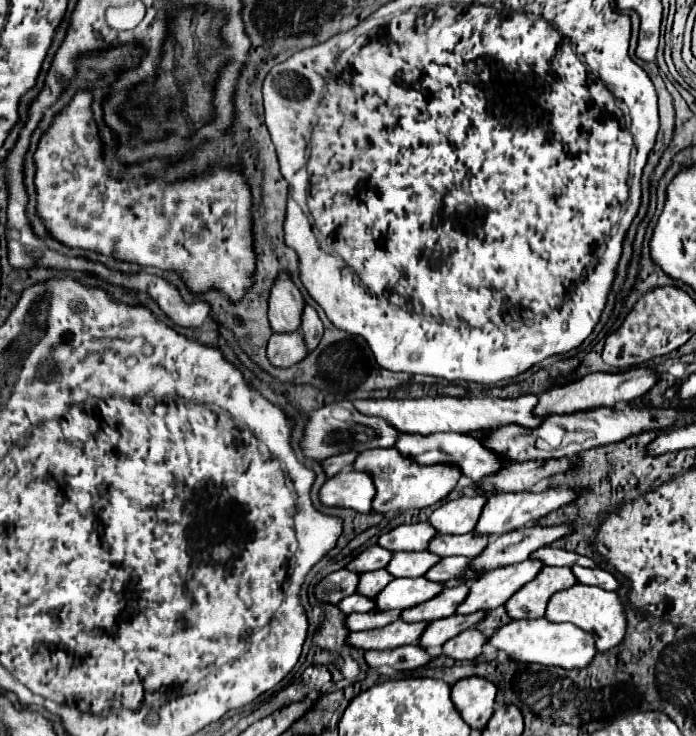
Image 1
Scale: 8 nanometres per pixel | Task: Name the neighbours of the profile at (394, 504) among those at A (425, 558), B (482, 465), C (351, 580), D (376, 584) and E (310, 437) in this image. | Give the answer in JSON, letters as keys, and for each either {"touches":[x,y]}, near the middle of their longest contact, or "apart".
{"A":"apart","B":{"touches":[426,464]},"C":"apart","D":"apart","E":{"touches":[374,448]}}

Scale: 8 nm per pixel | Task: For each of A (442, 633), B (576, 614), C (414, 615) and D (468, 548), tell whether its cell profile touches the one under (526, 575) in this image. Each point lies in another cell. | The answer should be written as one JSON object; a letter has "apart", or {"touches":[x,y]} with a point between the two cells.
{"A":{"touches":[470,613]},"B":"apart","C":{"touches":[465,597]},"D":"apart"}

